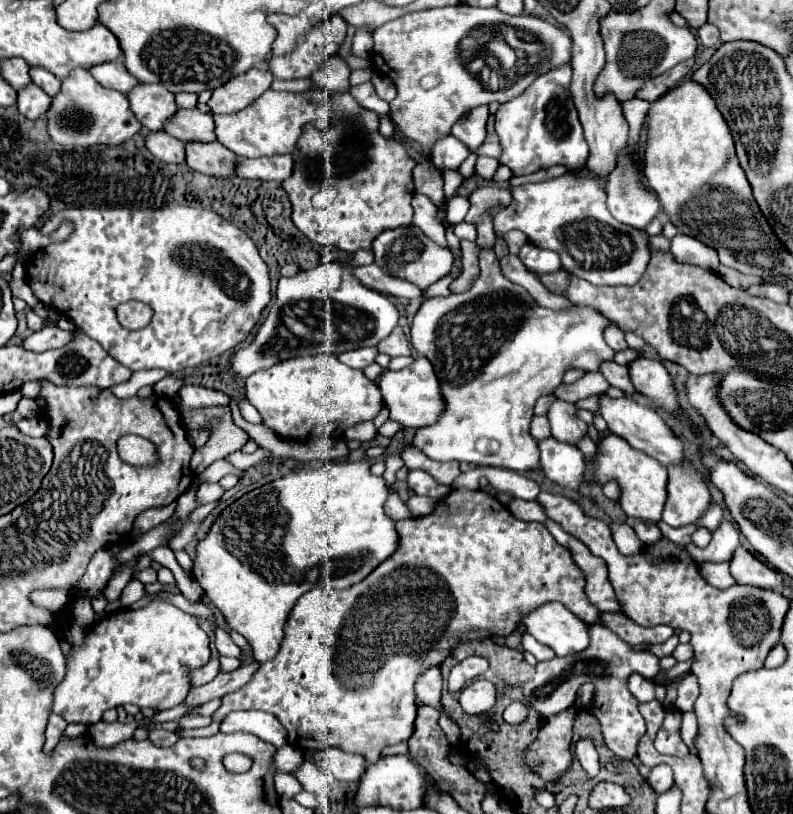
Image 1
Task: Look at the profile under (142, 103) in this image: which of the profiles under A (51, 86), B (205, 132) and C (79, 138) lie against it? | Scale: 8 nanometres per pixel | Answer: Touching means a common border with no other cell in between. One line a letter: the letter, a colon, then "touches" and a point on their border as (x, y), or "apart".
A: apart
B: touches (168, 120)
C: touches (132, 111)

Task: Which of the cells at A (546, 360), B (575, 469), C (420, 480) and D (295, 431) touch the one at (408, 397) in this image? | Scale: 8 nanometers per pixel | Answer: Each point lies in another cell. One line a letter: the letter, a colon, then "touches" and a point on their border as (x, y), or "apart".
A: touches (440, 388)
B: apart
C: apart
D: touches (379, 391)

